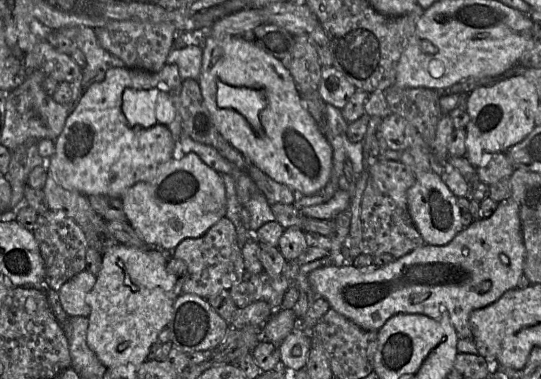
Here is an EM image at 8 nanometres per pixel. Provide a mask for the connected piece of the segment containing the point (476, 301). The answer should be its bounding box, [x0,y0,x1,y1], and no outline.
[308,197,525,338]

